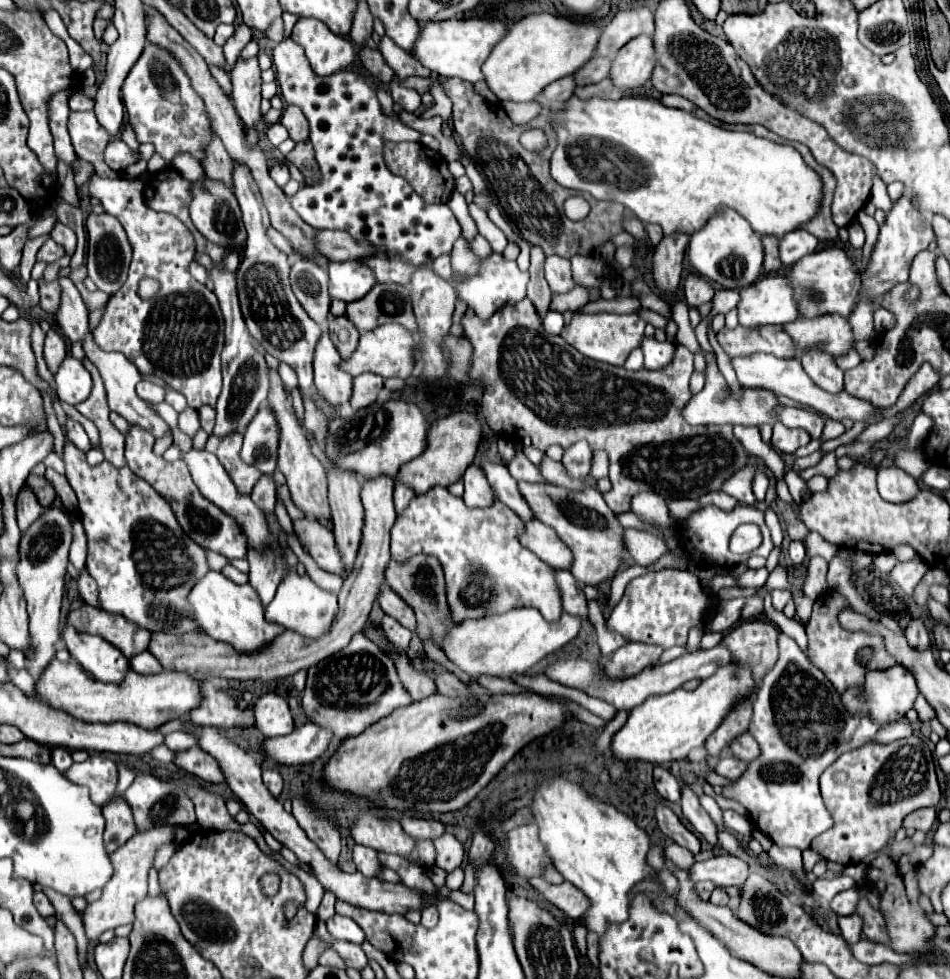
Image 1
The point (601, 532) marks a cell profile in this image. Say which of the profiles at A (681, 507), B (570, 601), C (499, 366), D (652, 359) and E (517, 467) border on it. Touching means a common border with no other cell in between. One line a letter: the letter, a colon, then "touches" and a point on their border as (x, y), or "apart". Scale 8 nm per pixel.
A: apart
B: touches (575, 578)
C: touches (607, 505)
D: apart
E: touches (531, 481)

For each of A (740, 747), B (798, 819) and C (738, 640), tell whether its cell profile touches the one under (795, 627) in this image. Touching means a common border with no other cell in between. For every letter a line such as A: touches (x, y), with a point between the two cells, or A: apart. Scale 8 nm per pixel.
A: apart
B: touches (794, 640)
C: touches (773, 623)

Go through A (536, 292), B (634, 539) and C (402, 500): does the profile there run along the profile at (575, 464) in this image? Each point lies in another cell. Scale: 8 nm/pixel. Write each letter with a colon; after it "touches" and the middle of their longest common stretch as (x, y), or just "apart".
A: apart
B: apart
C: apart

